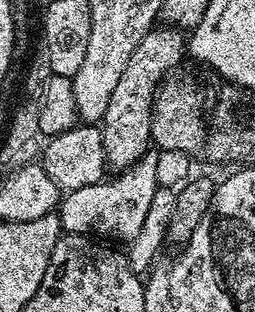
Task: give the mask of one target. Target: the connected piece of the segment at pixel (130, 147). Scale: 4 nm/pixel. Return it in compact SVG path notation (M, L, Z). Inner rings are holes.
M166 25L152 27L150 33L141 37L141 45L133 49L133 57L129 57L125 70L121 72L101 121L105 157L112 172L120 173L133 166L152 146L151 122L155 93L168 78L169 72L180 66L178 63L182 61L183 55L185 59L184 32Z

